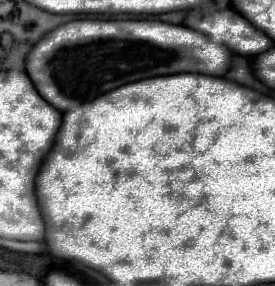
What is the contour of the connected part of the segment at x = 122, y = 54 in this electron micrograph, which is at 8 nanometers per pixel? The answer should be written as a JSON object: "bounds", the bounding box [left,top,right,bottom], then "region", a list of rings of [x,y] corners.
{"bounds":[26,20,230,112],"region":[[[72,20],[52,30],[32,48],[26,58],[26,72],[42,98],[46,98],[46,102],[56,106],[60,112],[66,112],[82,102],[94,100],[98,94],[106,94],[126,82],[150,76],[174,72],[202,72],[218,76],[218,58],[228,54],[230,50],[226,46],[212,42],[208,36],[194,32],[188,26],[174,26],[160,20]]]}

